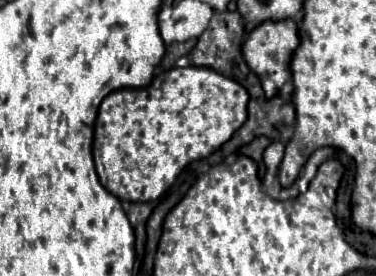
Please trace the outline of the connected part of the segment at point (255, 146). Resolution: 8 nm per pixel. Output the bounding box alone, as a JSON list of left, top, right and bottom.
[239,137,269,179]

